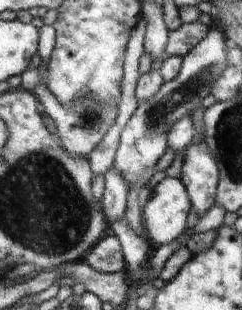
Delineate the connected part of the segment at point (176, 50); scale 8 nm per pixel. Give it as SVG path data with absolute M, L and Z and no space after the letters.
M197 20L191 24L182 23L176 30L168 31L165 57L179 56L179 58L183 58L208 36L209 28L201 20Z

